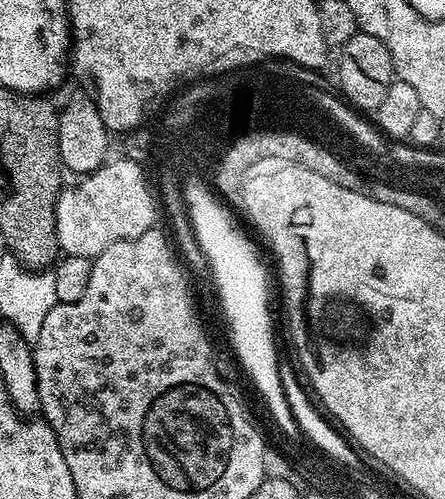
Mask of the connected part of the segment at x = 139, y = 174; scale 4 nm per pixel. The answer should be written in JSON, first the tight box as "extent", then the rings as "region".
{"extent":[56,155,158,258],"region":[[[124,155],[117,161],[109,160],[92,173],[81,176],[77,180],[80,181],[77,185],[72,185],[69,189],[68,186],[61,188],[60,198],[56,204],[56,230],[61,254],[70,257],[94,258],[102,251],[106,251],[106,247],[110,247],[110,243],[134,239],[157,224],[158,197],[153,186],[151,189],[147,179],[144,178],[143,167],[144,165],[139,160]]]}

